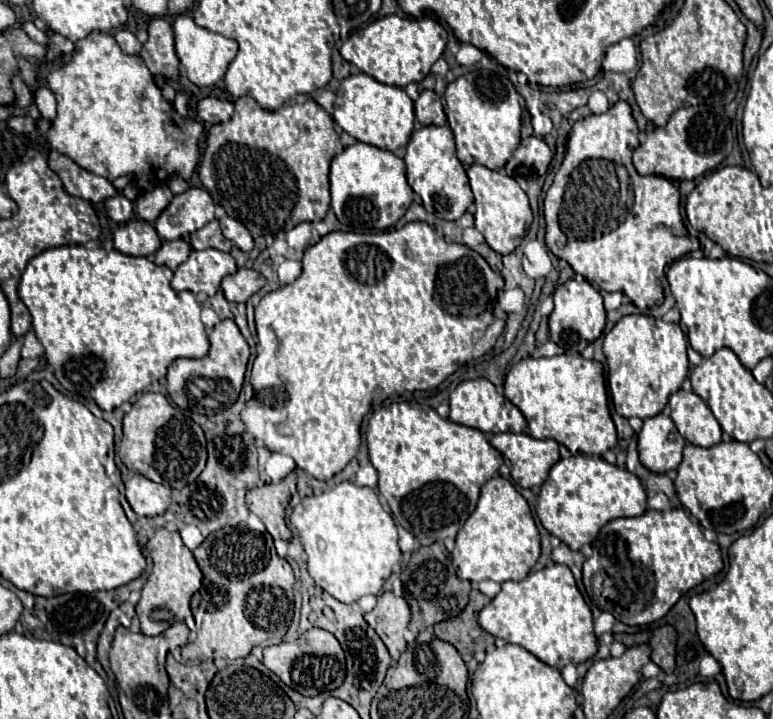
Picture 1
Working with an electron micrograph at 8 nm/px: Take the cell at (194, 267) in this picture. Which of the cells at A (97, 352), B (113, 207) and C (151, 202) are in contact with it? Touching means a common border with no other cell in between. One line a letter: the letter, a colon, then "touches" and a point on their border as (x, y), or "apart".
A: touches (183, 290)
B: apart
C: apart

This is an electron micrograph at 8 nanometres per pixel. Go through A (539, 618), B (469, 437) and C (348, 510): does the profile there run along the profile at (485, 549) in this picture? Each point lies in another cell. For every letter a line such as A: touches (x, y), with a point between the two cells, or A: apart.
A: touches (516, 580)
B: touches (476, 504)
C: apart

